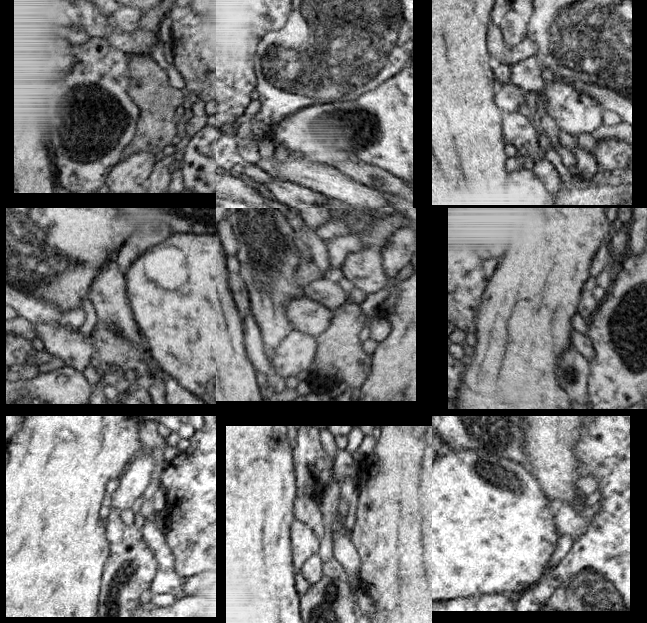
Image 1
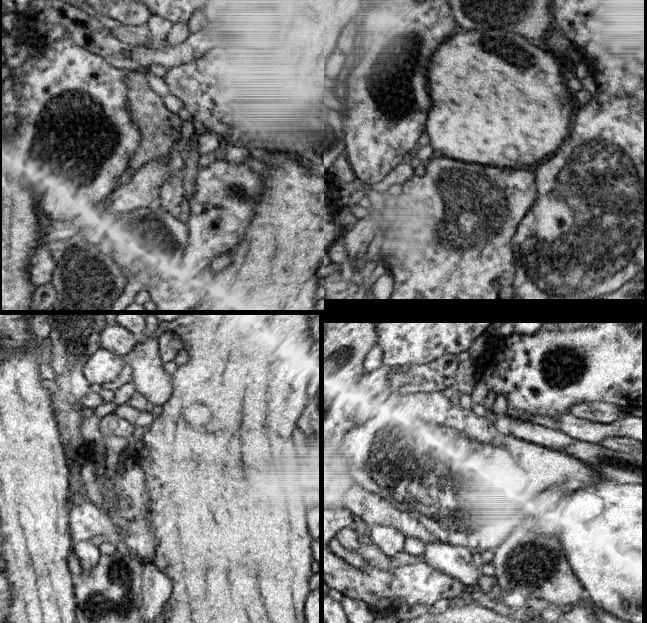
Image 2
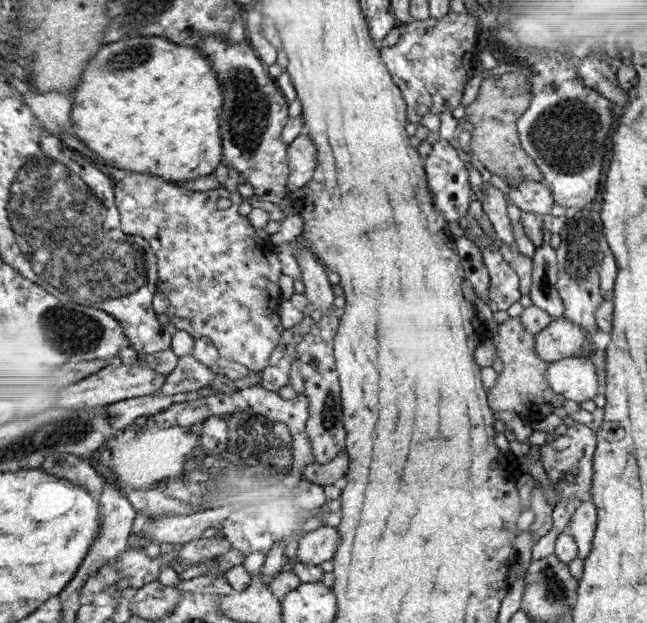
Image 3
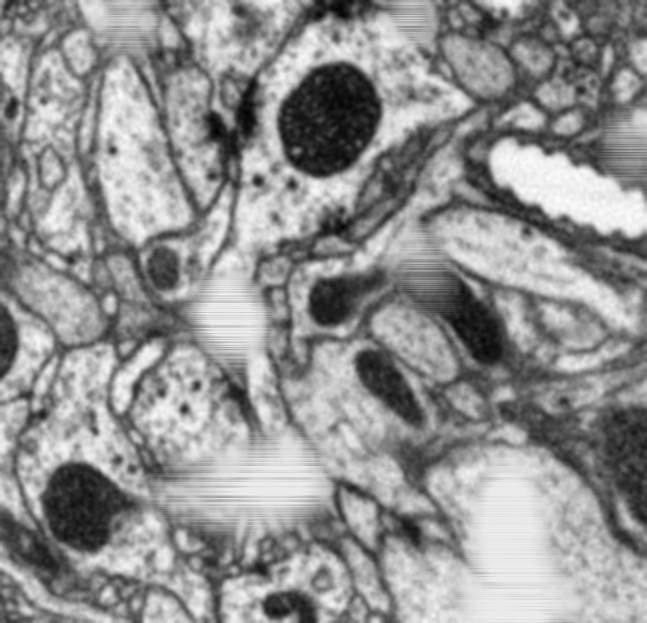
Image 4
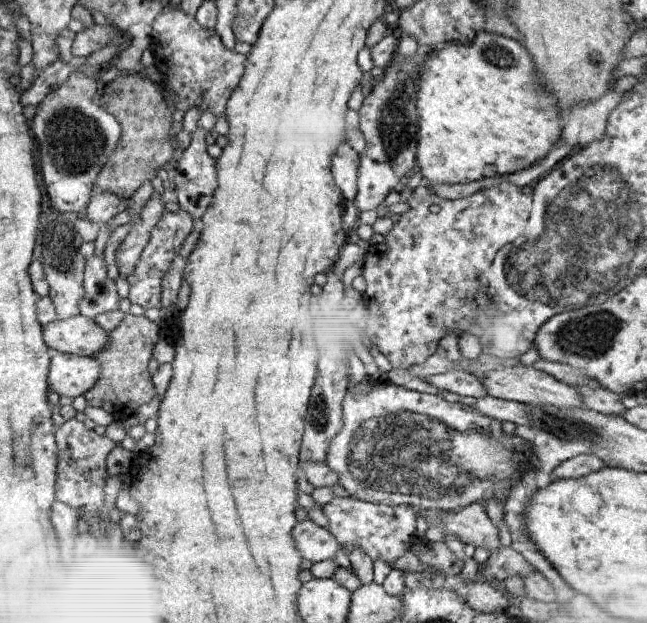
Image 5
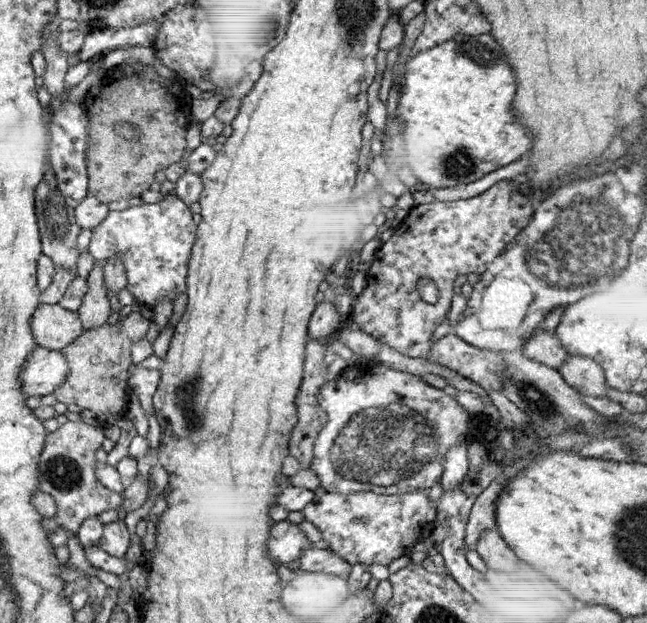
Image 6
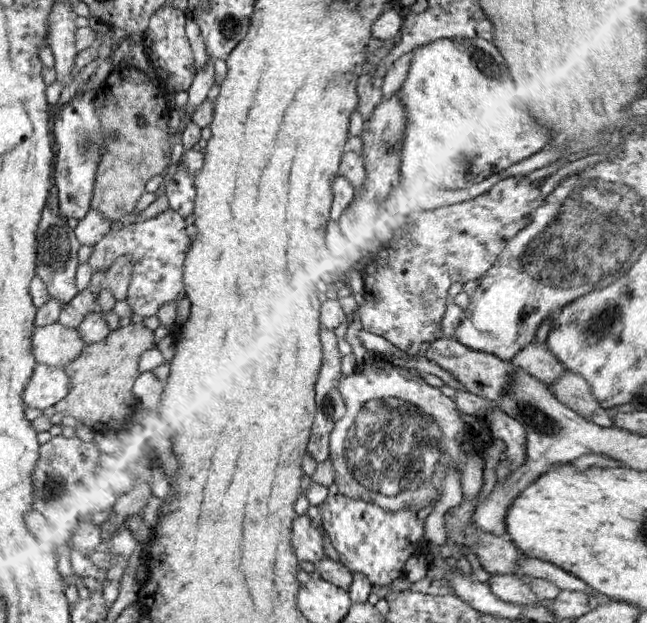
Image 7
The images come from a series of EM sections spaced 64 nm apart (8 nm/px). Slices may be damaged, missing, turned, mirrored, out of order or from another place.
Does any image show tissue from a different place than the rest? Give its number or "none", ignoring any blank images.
4

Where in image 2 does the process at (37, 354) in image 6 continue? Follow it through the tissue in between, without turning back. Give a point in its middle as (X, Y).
(105, 367)

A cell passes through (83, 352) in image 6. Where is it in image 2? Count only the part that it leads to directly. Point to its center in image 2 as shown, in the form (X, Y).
(151, 381)

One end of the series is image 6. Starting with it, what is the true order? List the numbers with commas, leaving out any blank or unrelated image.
6, 7, 5, 3, 1, 2

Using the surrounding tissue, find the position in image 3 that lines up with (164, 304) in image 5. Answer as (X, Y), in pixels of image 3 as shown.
(487, 305)

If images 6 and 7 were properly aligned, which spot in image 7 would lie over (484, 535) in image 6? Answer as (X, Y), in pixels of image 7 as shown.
(487, 547)

